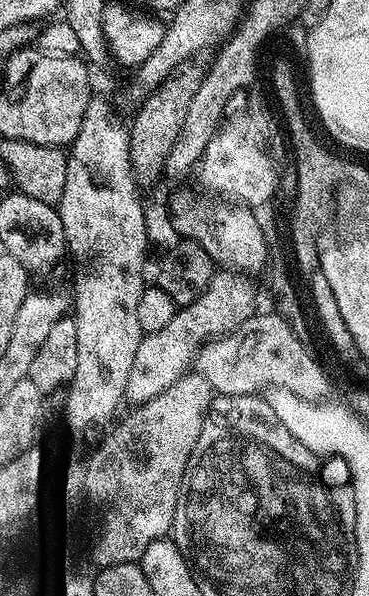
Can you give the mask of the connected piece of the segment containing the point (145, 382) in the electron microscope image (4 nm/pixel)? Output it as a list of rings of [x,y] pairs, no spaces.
[[[220,269],[211,278],[209,288],[193,300],[193,304],[176,309],[173,320],[161,328],[156,334],[144,334],[141,344],[137,344],[137,356],[133,360],[133,368],[129,371],[126,401],[131,404],[142,404],[161,396],[165,388],[177,384],[181,376],[192,369],[199,351],[212,338],[221,338],[236,330],[244,318],[250,318],[251,286],[244,275],[239,272]]]

